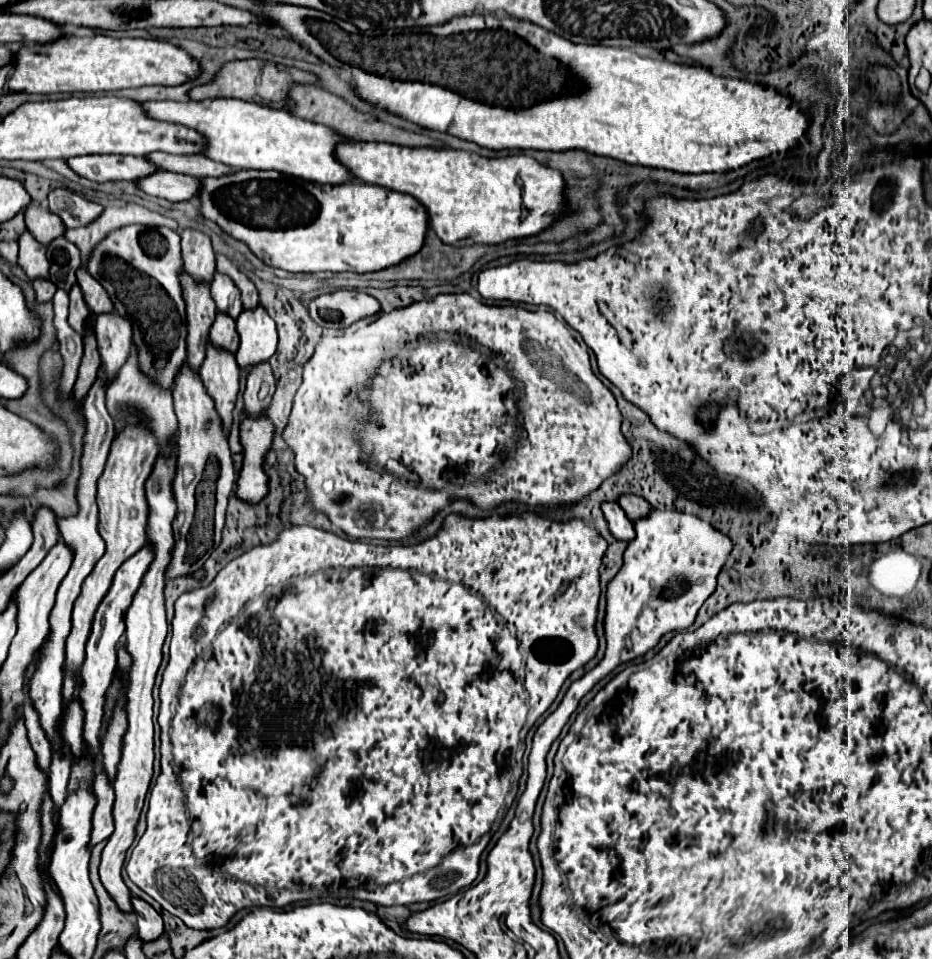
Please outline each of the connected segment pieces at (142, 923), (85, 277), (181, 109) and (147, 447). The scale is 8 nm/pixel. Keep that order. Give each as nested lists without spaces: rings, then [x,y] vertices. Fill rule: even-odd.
[[[131,896],[131,906],[133,906],[133,912],[137,914],[137,936],[143,942],[151,942],[163,934],[163,920],[159,912],[155,912],[139,896]]]
[[[79,270],[77,272],[77,282],[83,290],[83,296],[85,296],[85,302],[91,310],[93,316],[99,316],[99,314],[109,314],[113,312],[113,304],[105,292],[105,288],[87,272],[87,270]]]
[[[215,98],[215,100],[201,100],[201,102],[175,102],[175,100],[147,100],[147,102],[139,102],[139,106],[147,112],[147,116],[155,118],[155,120],[163,120],[163,122],[171,122],[171,124],[181,124],[187,126],[191,130],[197,130],[203,140],[207,140],[205,148],[203,148],[203,156],[227,164],[231,168],[239,168],[239,170],[247,170],[247,168],[255,168],[255,170],[277,170],[283,172],[287,176],[295,176],[295,178],[303,178],[303,180],[311,180],[311,182],[319,182],[319,184],[337,184],[337,182],[347,182],[351,180],[351,174],[347,172],[347,168],[343,164],[339,164],[333,156],[333,148],[335,144],[341,140],[339,134],[331,132],[327,126],[323,124],[315,124],[315,122],[305,122],[285,110],[275,110],[275,108],[267,108],[255,102],[243,102],[243,100],[235,100],[235,98]]]
[[[131,418],[131,426],[125,432],[121,432],[111,444],[111,452],[109,452],[109,458],[107,458],[107,464],[105,464],[105,472],[103,472],[103,476],[99,478],[99,484],[97,484],[99,534],[105,540],[105,554],[97,560],[91,574],[85,578],[85,582],[81,586],[79,600],[75,600],[75,604],[73,604],[73,616],[71,616],[73,626],[71,626],[71,632],[65,640],[65,666],[63,666],[65,680],[63,680],[63,688],[61,688],[63,710],[69,702],[75,700],[75,688],[77,688],[75,678],[77,678],[79,668],[83,666],[85,642],[87,642],[89,632],[91,632],[95,608],[99,606],[99,602],[107,594],[117,568],[129,556],[133,556],[147,540],[147,534],[145,534],[145,530],[147,530],[145,482],[153,472],[157,456],[159,456],[159,446],[155,444],[155,438],[145,428],[137,426],[133,418]]]

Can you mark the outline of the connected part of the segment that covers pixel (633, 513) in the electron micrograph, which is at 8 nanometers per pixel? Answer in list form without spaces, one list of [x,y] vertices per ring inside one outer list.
[[[633,494],[621,496],[621,498],[619,498],[619,506],[625,510],[625,514],[627,514],[627,518],[629,518],[631,522],[641,520],[643,516],[647,516],[647,514],[653,510],[653,506],[651,506],[647,500],[643,500],[643,498],[639,498],[639,496],[633,496]]]

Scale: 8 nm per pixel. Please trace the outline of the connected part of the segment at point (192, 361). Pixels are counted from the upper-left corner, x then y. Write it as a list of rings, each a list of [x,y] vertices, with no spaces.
[[[183,272],[183,292],[187,300],[187,366],[193,372],[199,372],[199,366],[205,360],[205,348],[209,340],[211,324],[215,322],[217,308],[211,300],[209,286],[197,284]]]

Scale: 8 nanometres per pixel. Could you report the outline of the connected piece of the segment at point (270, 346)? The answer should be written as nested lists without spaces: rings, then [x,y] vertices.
[[[263,306],[243,310],[237,318],[237,332],[241,342],[235,352],[235,360],[241,370],[267,362],[275,354],[277,330],[273,318]]]

